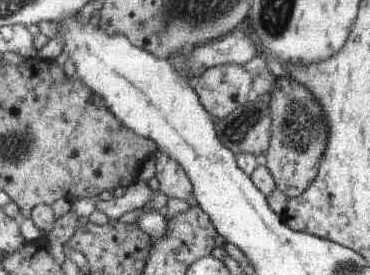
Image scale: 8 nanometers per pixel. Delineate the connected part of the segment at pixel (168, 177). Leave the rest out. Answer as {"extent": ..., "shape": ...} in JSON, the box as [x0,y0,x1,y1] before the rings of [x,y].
{"extent":[155,153,194,202],"shape":[[[166,153],[158,154],[156,159],[155,177],[160,185],[159,190],[168,198],[186,202],[194,194],[192,181],[182,165]]]}

